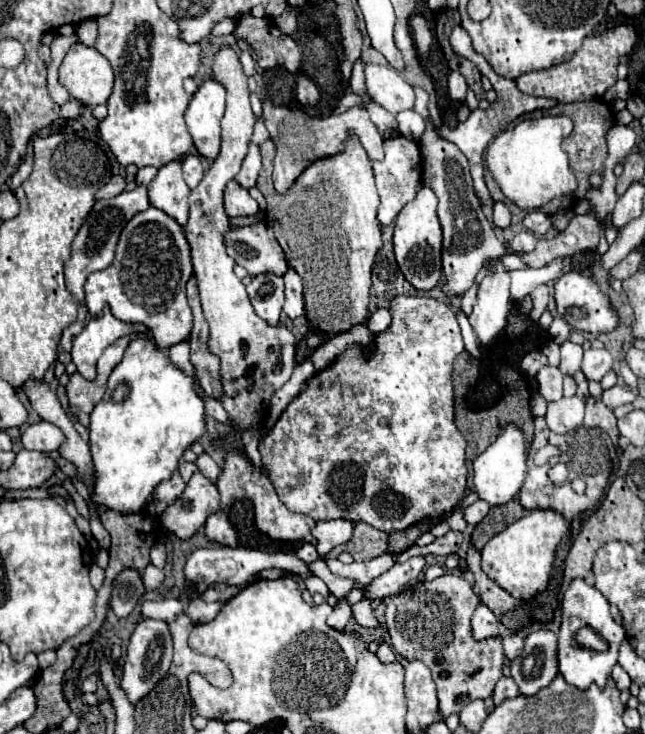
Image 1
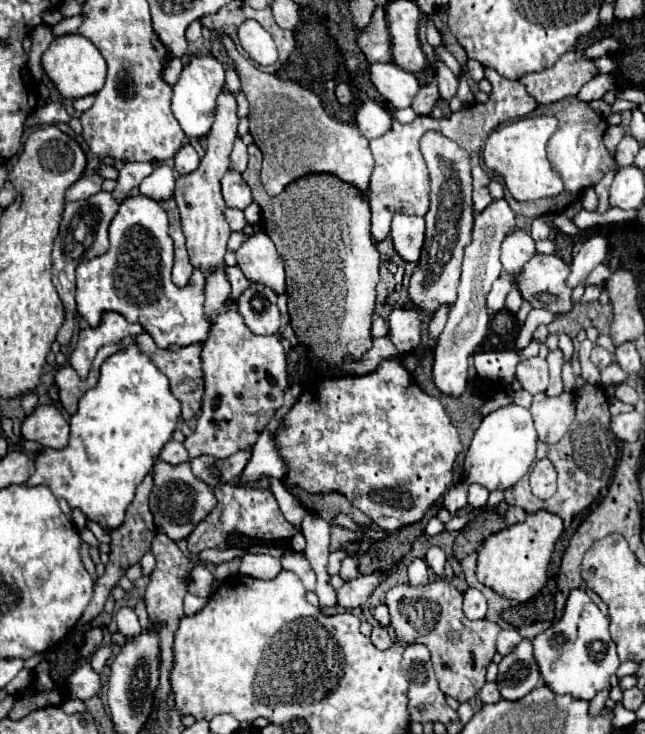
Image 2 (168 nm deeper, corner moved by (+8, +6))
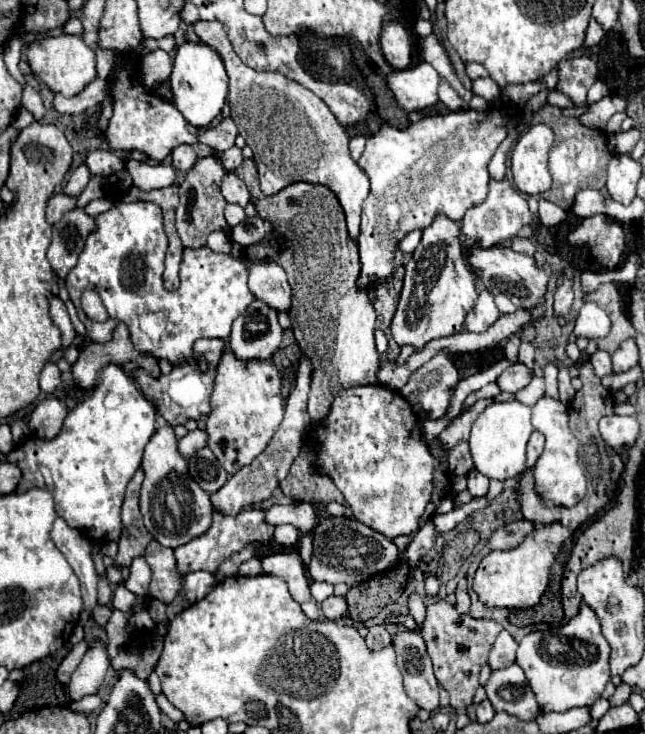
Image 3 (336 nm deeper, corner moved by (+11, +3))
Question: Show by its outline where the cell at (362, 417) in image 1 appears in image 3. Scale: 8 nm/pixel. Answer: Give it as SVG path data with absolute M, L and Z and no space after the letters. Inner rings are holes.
M364 385L344 389L332 403L332 411L322 427L308 433L314 441L316 467L320 473L334 479L336 487L342 491L346 505L352 509L354 517L368 527L380 531L382 535L394 539L398 535L412 535L420 529L426 503L432 493L434 457L424 445L420 435L420 419L412 413L410 405L392 389L384 385Z

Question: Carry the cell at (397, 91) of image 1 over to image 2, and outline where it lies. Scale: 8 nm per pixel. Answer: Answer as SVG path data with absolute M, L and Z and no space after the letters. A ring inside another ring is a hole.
M373 62L369 64L369 74L371 74L371 82L377 88L377 92L393 108L411 106L411 100L419 90L419 82L411 72L399 68L393 62L391 64Z

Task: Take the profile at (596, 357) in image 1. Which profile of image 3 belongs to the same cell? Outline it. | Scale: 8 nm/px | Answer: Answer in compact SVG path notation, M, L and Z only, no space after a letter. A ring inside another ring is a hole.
M596 351L596 353L590 357L590 363L592 363L594 373L596 373L598 377L612 375L612 359L610 359L610 353L606 353L606 351Z

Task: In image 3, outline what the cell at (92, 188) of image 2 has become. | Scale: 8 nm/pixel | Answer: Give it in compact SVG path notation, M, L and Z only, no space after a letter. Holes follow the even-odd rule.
M64 193L60 195L54 195L50 201L48 201L48 207L46 207L46 219L50 225L58 223L62 219L64 213L72 211L76 207L76 197L68 197Z

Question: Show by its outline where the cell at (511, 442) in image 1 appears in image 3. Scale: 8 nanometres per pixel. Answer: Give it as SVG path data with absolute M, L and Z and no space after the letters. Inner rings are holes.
M520 401L492 403L480 413L480 417L472 425L472 435L470 435L474 467L480 473L484 473L486 477L504 481L524 471L526 443L528 443L530 433L534 431L530 423L530 415L532 415L532 409Z

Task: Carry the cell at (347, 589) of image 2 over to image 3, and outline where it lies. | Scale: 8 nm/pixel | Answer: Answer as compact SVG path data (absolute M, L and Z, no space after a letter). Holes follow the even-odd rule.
M328 597L322 601L322 613L330 619L330 621L336 621L340 617L344 617L346 613L346 599L344 597Z

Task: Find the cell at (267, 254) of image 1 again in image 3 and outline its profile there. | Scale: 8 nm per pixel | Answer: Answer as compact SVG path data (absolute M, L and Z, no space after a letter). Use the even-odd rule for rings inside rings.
M246 261L246 265L250 271L248 287L254 293L254 297L268 303L268 307L276 311L288 311L292 305L292 289L284 269L272 261L262 263Z

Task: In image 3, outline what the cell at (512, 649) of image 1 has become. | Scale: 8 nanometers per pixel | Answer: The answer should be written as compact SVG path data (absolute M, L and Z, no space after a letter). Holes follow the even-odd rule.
M502 631L490 651L490 659L488 665L492 671L500 669L500 667L508 667L514 663L514 655L516 655L518 643L512 639L512 635L508 631Z

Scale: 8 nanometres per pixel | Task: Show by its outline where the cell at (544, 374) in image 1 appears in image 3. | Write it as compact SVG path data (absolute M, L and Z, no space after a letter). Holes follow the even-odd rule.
M516 363L516 365L510 365L510 367L496 379L496 383L498 383L498 387L500 387L502 391L516 393L518 389L526 387L526 385L530 383L530 379L532 379L530 369L528 369L526 365L522 365L522 363Z

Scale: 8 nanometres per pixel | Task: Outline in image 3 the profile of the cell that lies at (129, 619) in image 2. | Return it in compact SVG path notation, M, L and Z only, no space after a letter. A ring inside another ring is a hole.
M136 557L132 561L132 565L130 565L130 577L126 581L126 587L136 595L146 595L148 585L150 585L150 577L152 577L152 571L150 571L146 559Z

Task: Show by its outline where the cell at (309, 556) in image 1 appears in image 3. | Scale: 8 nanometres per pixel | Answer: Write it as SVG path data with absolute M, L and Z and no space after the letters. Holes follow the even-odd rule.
M276 525L274 527L274 537L272 537L278 545L286 545L292 547L298 541L298 529L292 525Z

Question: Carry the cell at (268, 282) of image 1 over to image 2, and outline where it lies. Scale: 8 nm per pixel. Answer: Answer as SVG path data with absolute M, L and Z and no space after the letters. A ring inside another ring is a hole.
M249 284L237 300L239 314L253 334L275 334L279 330L277 294L265 284Z

